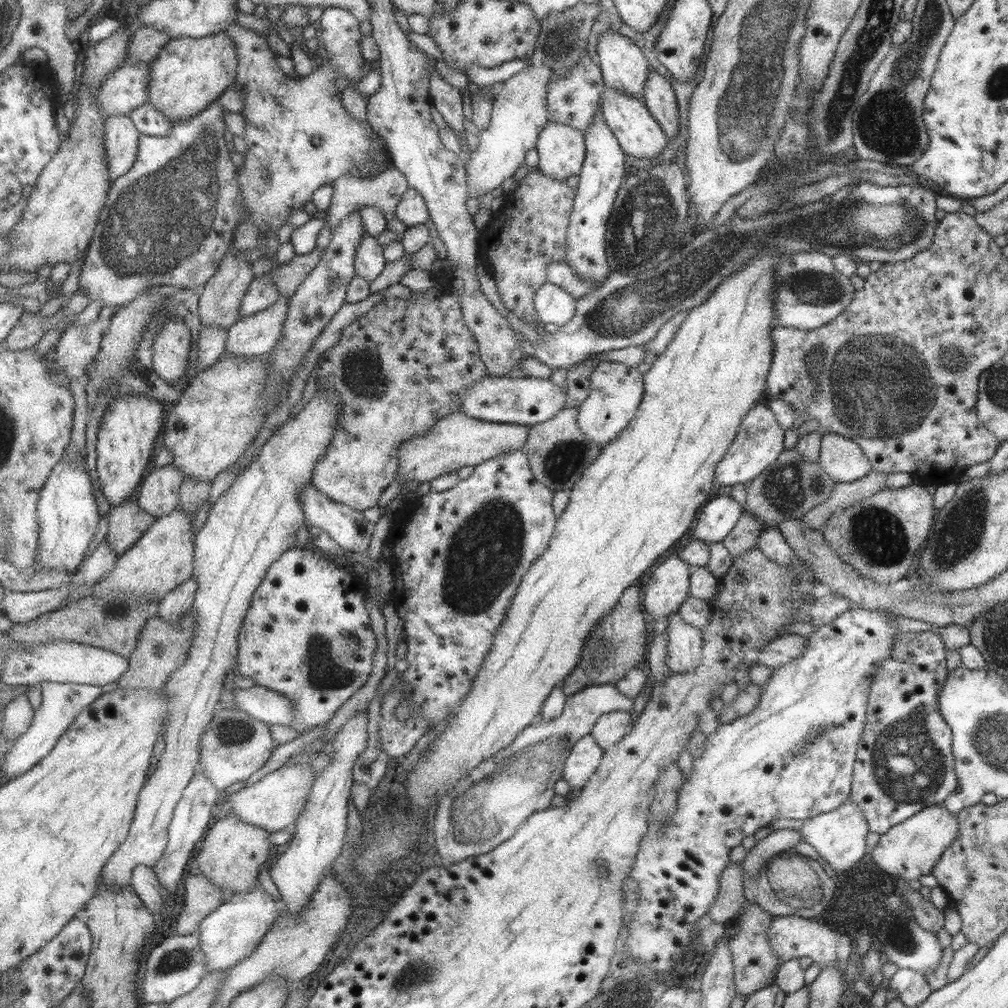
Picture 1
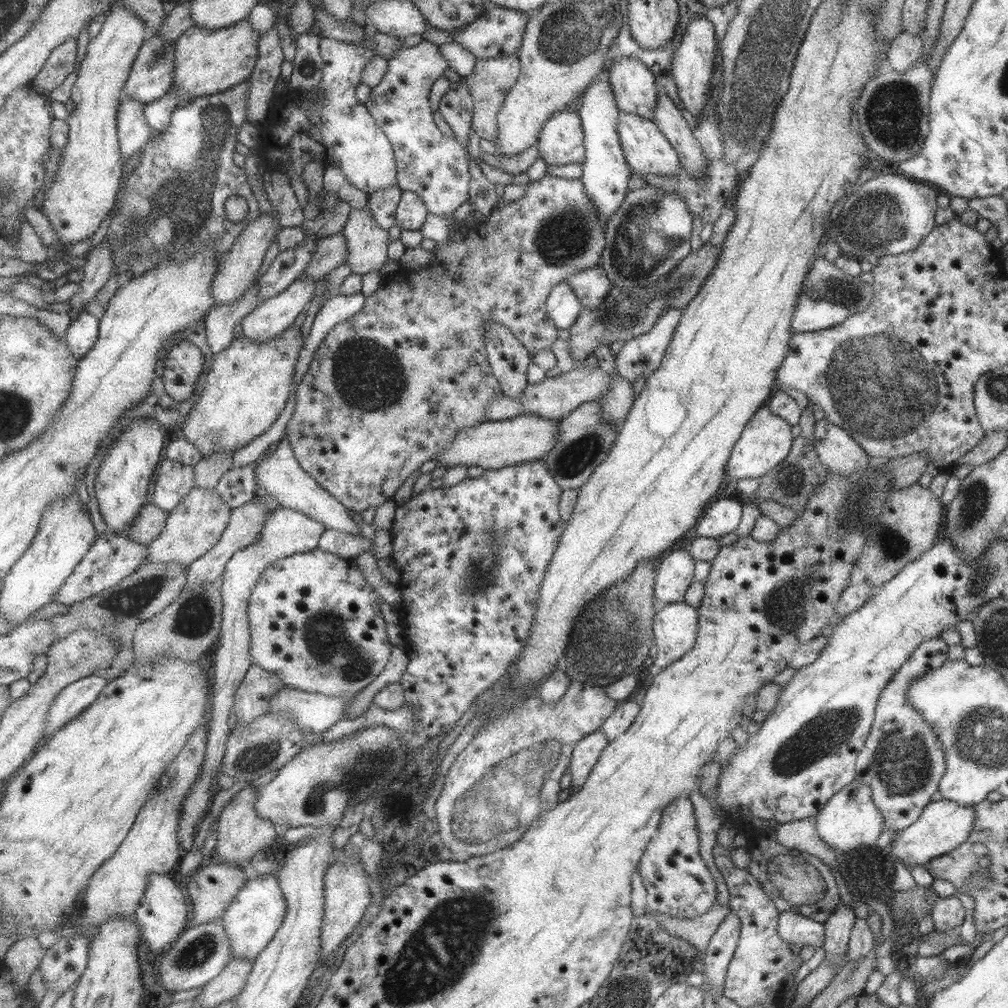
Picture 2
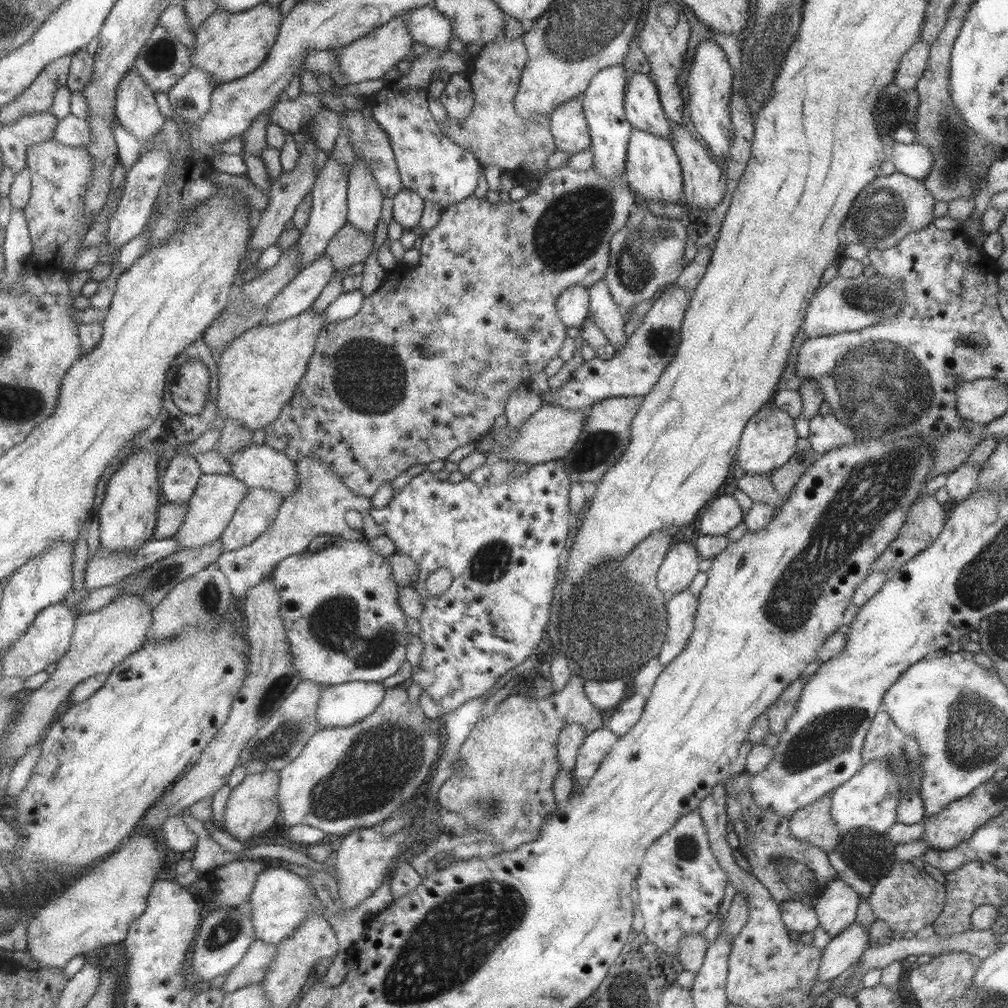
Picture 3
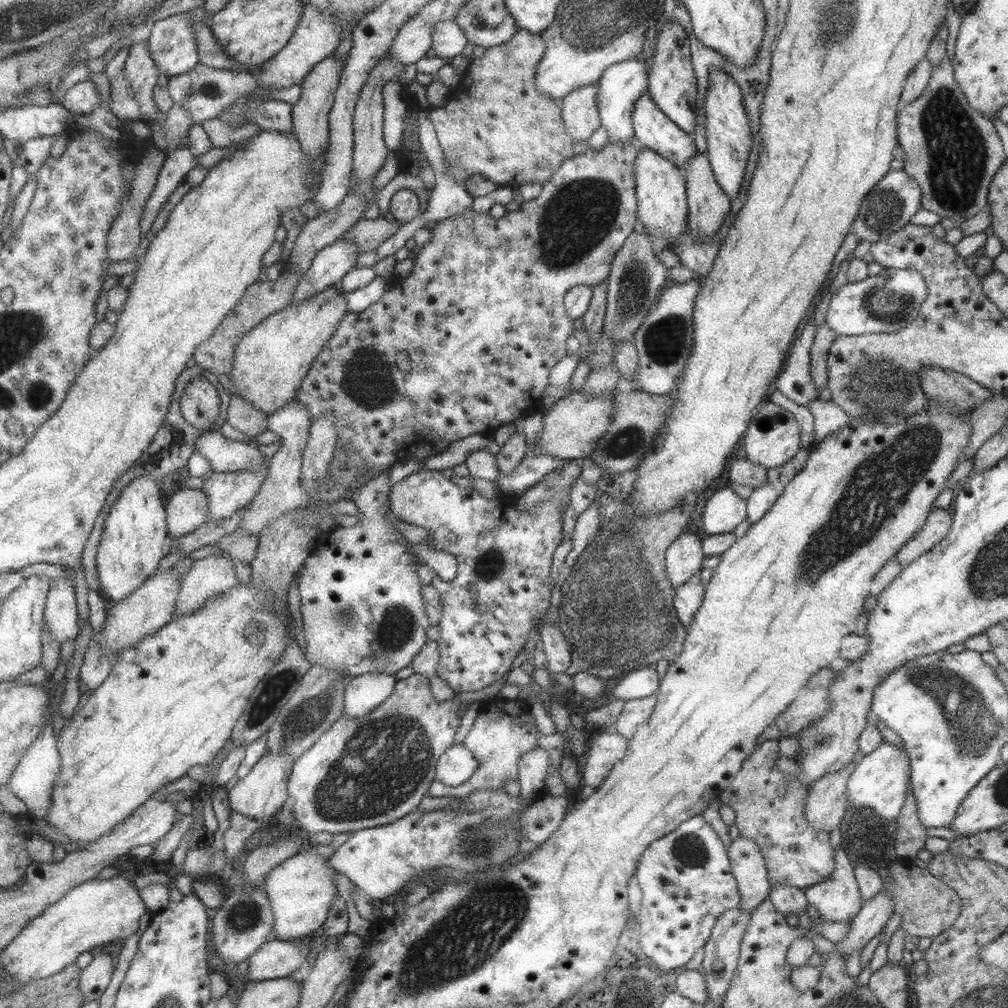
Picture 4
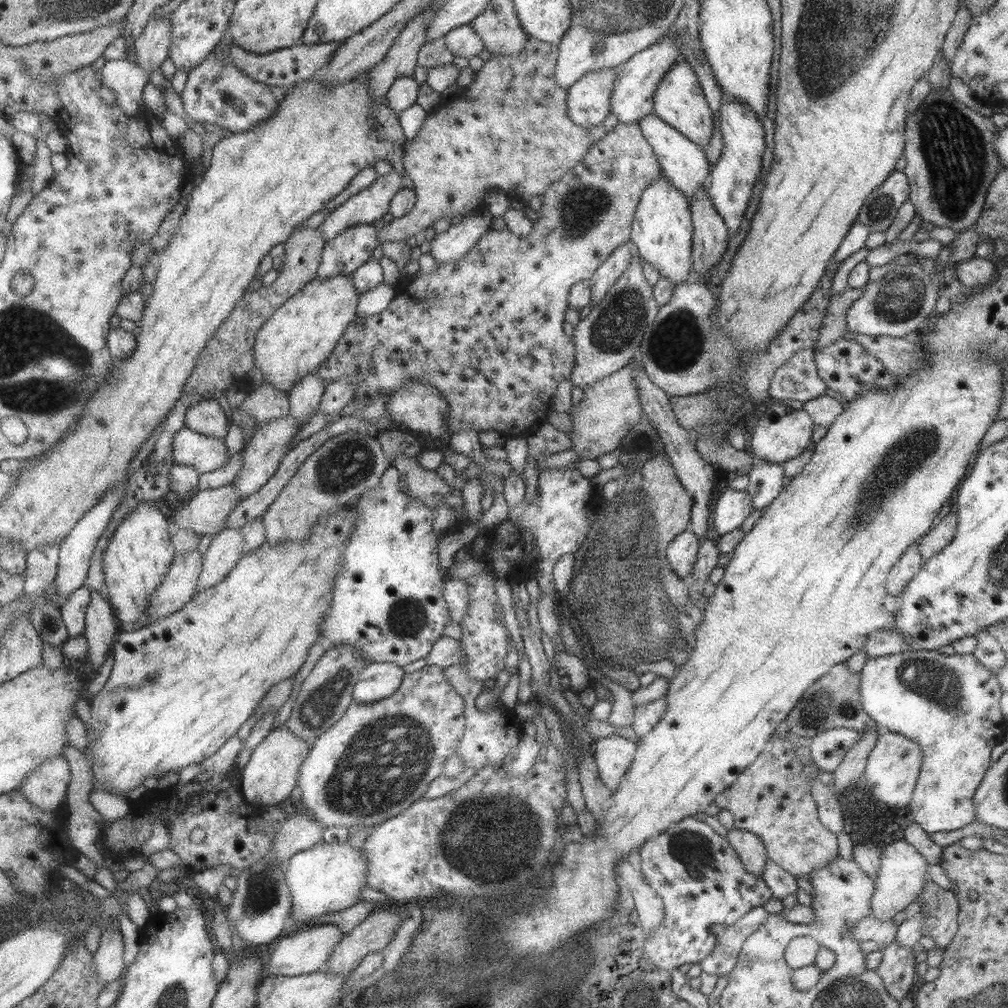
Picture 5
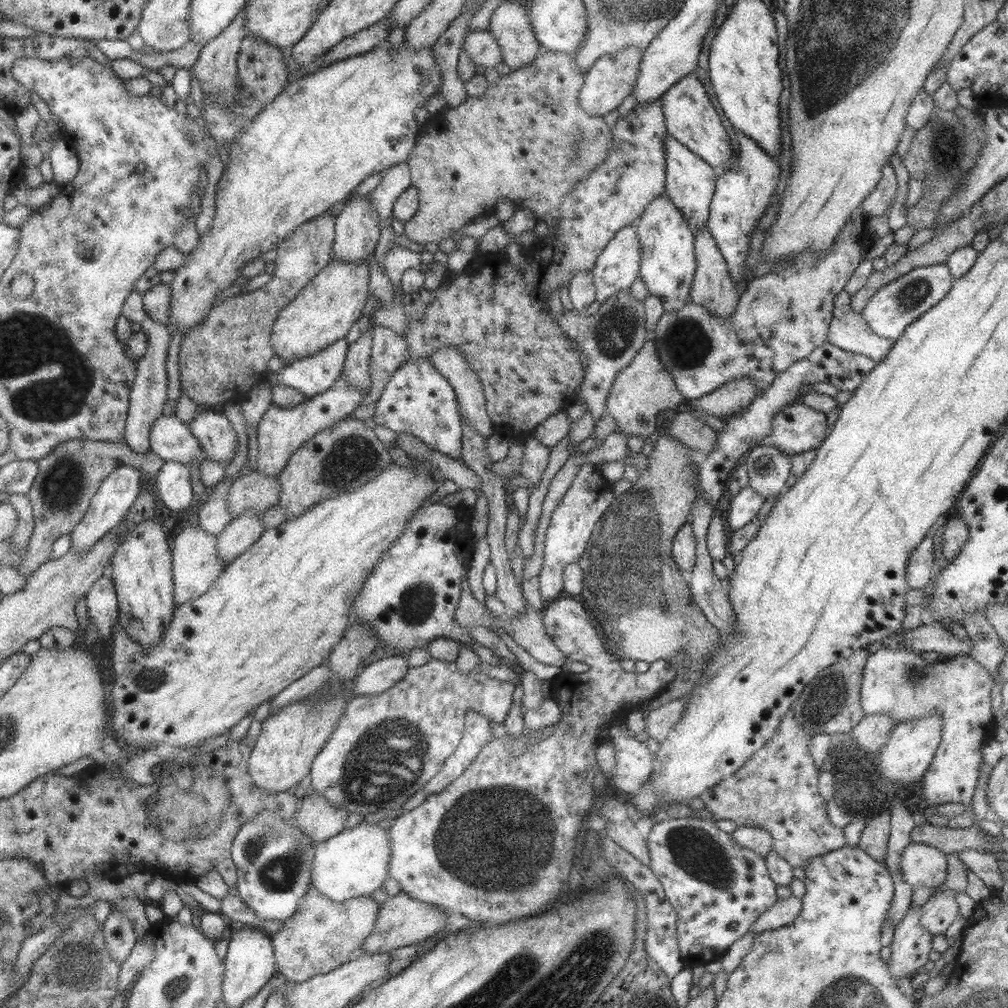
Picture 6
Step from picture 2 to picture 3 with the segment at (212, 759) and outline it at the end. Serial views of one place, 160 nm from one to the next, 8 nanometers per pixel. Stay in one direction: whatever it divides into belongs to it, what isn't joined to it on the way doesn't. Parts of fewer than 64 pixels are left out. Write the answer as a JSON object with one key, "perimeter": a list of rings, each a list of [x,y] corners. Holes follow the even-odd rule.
{"perimeter":[[[305,458],[298,463],[297,490],[285,499],[277,520],[272,527],[264,532],[253,544],[236,551],[224,552],[220,555],[218,564],[221,570],[230,578],[233,595],[239,602],[246,602],[246,595],[251,588],[261,584],[263,577],[275,570],[276,566],[288,556],[305,552],[318,536],[325,534],[352,534],[352,529],[347,524],[345,516],[349,510],[369,514],[370,499],[353,492],[336,470],[321,460]]]}

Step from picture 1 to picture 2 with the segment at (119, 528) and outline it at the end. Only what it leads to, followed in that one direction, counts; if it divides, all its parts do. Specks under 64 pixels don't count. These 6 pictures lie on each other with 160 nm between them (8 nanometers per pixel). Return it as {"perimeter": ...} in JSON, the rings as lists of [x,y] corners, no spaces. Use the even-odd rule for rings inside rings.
{"perimeter":[[[153,503],[146,504],[136,518],[136,523],[125,532],[125,535],[149,545],[163,532],[169,517],[169,511],[164,511]]]}

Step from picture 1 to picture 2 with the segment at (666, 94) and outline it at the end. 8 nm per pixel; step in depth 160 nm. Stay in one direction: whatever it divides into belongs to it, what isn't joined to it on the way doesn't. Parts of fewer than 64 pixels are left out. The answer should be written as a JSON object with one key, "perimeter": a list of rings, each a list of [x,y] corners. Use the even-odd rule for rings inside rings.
{"perimeter":[[[662,89],[658,91],[652,121],[677,153],[680,166],[687,177],[700,178],[708,172],[708,164],[701,145],[693,136],[682,112],[673,105],[673,101]]]}

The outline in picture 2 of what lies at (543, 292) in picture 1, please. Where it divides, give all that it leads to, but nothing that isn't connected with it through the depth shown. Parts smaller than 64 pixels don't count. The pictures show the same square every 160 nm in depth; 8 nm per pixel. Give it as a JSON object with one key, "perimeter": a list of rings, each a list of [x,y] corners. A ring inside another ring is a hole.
{"perimeter":[[[565,281],[555,285],[548,294],[548,316],[552,322],[556,323],[557,329],[569,329],[574,325],[581,308],[576,294]]]}

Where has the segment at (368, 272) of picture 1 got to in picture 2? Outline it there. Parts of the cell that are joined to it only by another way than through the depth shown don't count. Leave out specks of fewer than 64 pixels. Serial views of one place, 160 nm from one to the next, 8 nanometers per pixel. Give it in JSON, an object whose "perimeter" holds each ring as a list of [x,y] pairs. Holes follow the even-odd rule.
{"perimeter":[[[369,202],[361,208],[353,205],[343,231],[352,272],[367,274],[372,270],[381,270],[391,259],[388,255],[391,236],[376,219]]]}

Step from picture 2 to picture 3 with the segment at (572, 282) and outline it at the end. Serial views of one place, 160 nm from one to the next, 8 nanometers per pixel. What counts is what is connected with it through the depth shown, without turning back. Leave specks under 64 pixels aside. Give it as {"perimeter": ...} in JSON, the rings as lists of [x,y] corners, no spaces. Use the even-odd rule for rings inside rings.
{"perimeter":[[[603,279],[586,289],[589,295],[588,317],[601,330],[615,352],[619,353],[621,349],[627,347],[627,338],[623,334],[626,322],[622,308],[613,302]]]}

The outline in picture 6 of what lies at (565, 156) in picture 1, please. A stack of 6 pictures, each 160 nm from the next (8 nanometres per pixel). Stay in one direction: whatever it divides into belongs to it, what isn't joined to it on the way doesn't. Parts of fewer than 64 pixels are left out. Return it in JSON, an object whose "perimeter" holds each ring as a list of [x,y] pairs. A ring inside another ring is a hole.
{"perimeter":[[[625,47],[613,54],[604,54],[593,61],[584,73],[584,81],[578,94],[577,104],[585,114],[603,116],[616,110],[625,96],[632,94],[634,82],[637,80],[638,64],[644,49]]]}

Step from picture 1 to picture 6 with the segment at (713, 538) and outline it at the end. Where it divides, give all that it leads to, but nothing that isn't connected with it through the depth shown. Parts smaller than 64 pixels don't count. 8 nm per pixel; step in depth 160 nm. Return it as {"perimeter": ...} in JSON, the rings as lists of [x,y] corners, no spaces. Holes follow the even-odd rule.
{"perimeter":[[[751,487],[740,488],[737,494],[732,495],[726,526],[730,528],[731,532],[745,526],[757,516],[763,502],[764,498]]]}

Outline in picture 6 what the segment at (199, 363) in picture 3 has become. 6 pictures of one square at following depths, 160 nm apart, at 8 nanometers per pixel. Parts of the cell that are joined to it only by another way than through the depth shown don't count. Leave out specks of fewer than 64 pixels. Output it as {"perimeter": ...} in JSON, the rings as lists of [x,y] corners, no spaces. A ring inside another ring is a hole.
{"perimeter":[[[198,411],[190,426],[211,461],[225,465],[233,462],[239,448],[239,436],[223,412]]]}

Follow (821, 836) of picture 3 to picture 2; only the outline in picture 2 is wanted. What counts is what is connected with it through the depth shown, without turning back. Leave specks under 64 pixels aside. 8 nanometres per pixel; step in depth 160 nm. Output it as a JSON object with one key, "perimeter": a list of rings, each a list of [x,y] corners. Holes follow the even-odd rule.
{"perimeter":[[[815,817],[779,823],[775,828],[776,841],[787,850],[807,853],[828,867],[838,867],[835,852],[817,834]]]}

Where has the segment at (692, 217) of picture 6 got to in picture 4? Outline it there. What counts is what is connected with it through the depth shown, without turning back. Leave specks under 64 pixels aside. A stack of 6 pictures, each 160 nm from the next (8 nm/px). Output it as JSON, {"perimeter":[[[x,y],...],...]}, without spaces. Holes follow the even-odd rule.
{"perimeter":[[[647,90],[635,101],[631,120],[637,144],[685,170],[690,158],[696,154],[694,138],[675,126],[655,107]]]}

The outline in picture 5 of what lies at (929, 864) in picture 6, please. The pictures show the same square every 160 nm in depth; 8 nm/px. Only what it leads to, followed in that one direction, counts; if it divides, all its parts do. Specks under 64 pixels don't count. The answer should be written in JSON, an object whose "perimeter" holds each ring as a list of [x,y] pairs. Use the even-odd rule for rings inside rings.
{"perimeter":[[[897,840],[882,848],[880,866],[875,881],[870,903],[872,917],[877,920],[893,918],[910,903],[918,898],[920,889],[924,887],[925,881],[929,879],[927,873],[927,860],[907,844],[905,840]]]}

